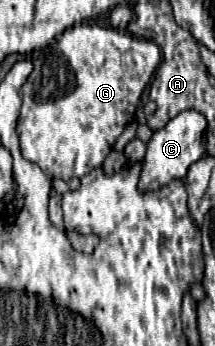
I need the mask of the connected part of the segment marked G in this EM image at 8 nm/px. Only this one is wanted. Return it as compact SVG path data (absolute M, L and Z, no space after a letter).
M77 24L67 28L47 50L33 62L35 68L21 88L23 106L19 110L17 134L21 140L21 154L25 160L37 164L49 180L83 178L93 168L99 168L113 150L115 140L123 128L133 120L139 98L149 84L155 68L161 62L159 46L155 42L135 38L109 26Z

